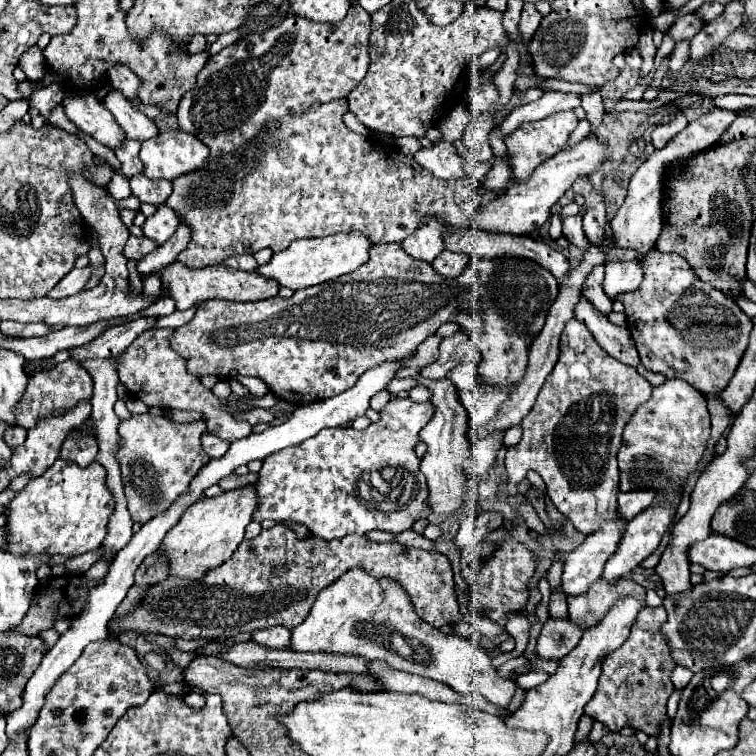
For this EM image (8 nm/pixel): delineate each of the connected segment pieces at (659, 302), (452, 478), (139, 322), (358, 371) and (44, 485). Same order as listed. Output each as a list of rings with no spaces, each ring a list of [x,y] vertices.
[[[651,248],[647,254],[639,254],[639,262],[645,270],[641,286],[633,292],[619,294],[617,300],[625,304],[627,328],[637,344],[641,364],[647,370],[659,372],[667,378],[681,378],[703,394],[721,392],[733,378],[747,348],[749,332],[753,328],[751,318],[735,304],[735,300],[727,298],[717,288],[711,288],[711,284],[703,284],[703,280],[695,276],[695,270],[687,264],[687,260],[683,260],[683,256]]]
[[[413,376],[415,384],[425,386],[431,392],[431,402],[435,406],[435,416],[421,430],[421,440],[427,444],[427,454],[421,460],[421,472],[427,478],[429,486],[429,506],[435,514],[455,514],[463,508],[465,502],[465,474],[463,464],[471,454],[471,438],[467,436],[469,420],[467,412],[457,396],[457,388],[451,380],[427,380],[425,376]]]
[[[149,316],[149,318],[137,318],[133,322],[121,324],[121,326],[113,326],[107,328],[107,332],[103,332],[103,336],[97,336],[95,340],[91,340],[91,344],[83,344],[75,350],[71,350],[71,358],[81,362],[85,358],[105,358],[105,356],[117,356],[121,352],[127,350],[127,346],[145,330],[153,328],[157,322],[157,318]]]
[[[397,242],[373,244],[367,264],[361,264],[355,272],[319,284],[319,288],[303,288],[303,292],[295,292],[291,298],[275,296],[259,302],[203,302],[193,320],[175,330],[171,346],[187,360],[187,370],[195,376],[229,376],[229,370],[235,368],[241,376],[263,380],[279,398],[303,406],[349,390],[369,368],[415,354],[417,346],[433,336],[441,324],[455,322],[465,328],[483,354],[479,366],[483,380],[493,386],[511,386],[525,374],[529,346],[543,328],[557,294],[557,278],[533,260],[469,260],[461,276],[443,278],[431,264],[413,260]]]
[[[55,460],[43,476],[31,478],[29,484],[15,494],[9,504],[9,546],[11,554],[39,554],[45,552],[79,556],[89,550],[97,550],[107,534],[107,520],[115,510],[115,500],[107,488],[107,472],[99,462],[91,462],[87,468],[79,468],[67,460]]]

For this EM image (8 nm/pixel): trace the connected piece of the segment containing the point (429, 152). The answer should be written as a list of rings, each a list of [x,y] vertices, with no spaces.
[[[435,142],[429,148],[419,148],[415,154],[415,160],[427,168],[433,176],[451,180],[451,178],[463,178],[465,176],[465,164],[457,156],[457,150],[451,142]]]

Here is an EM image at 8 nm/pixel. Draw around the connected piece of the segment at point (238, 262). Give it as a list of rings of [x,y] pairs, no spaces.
[[[243,254],[243,256],[231,256],[229,260],[223,262],[225,266],[229,268],[235,268],[235,270],[245,270],[245,272],[253,272],[257,268],[255,264],[255,258],[251,254]]]

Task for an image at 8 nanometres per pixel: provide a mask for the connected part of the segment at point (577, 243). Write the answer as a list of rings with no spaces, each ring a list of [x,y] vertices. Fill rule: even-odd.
[[[581,214],[561,216],[561,220],[563,220],[563,236],[569,240],[569,244],[573,244],[575,248],[579,248],[581,254],[587,254],[587,250],[591,248],[591,242],[587,240],[587,236],[583,232],[581,218],[583,218]]]

